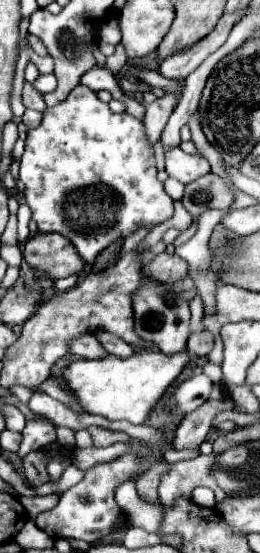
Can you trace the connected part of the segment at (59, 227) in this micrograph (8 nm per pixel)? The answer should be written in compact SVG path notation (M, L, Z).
M77 85L65 101L45 109L41 125L29 129L19 175L25 185L25 201L31 207L39 231L55 231L67 237L89 265L111 243L131 235L139 227L147 227L147 221L161 223L173 215L173 201L157 179L153 145L145 139L143 123L129 113L113 113L85 85Z

